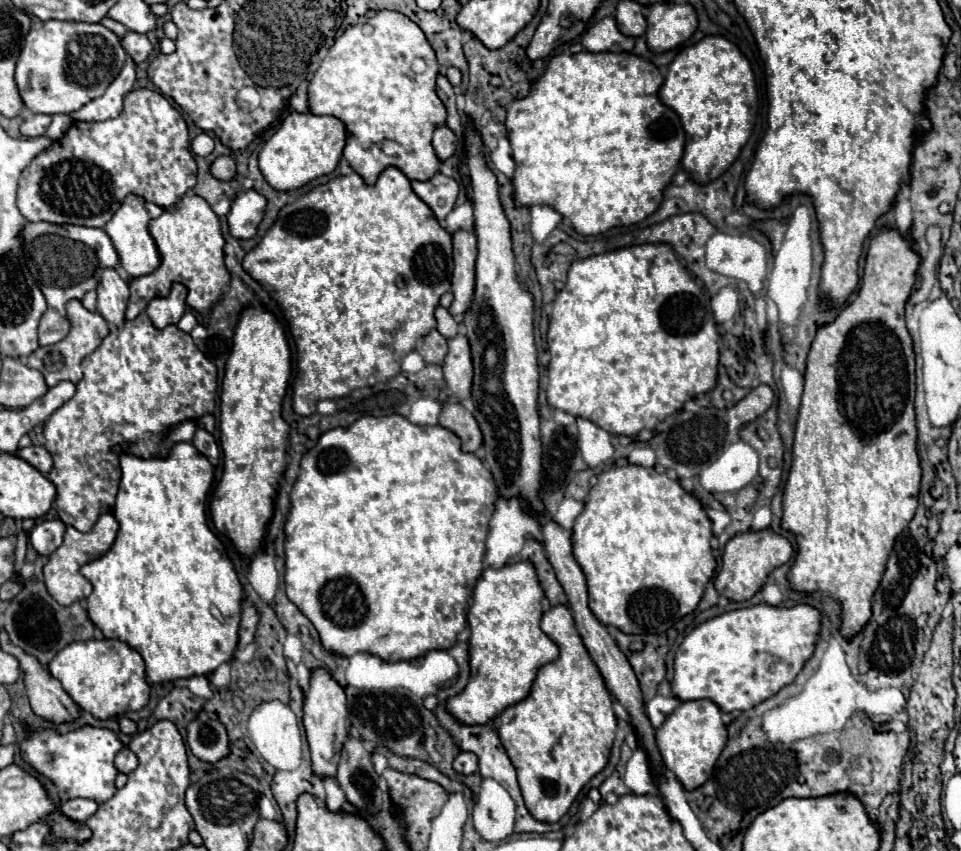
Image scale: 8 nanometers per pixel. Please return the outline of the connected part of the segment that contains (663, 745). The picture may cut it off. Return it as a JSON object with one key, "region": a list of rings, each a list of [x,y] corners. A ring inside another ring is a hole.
{"region":[[[710,700],[680,702],[678,708],[656,730],[656,746],[660,750],[664,766],[682,782],[686,790],[696,790],[708,780],[726,740],[726,726],[720,720],[720,708]]]}

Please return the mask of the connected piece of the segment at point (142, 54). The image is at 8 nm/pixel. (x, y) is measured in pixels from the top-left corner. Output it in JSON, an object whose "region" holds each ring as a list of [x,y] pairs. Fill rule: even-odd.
{"region":[[[126,32],[120,38],[120,44],[136,64],[144,62],[148,58],[148,54],[152,52],[152,44],[148,42],[148,38],[144,34],[138,34],[138,32]]]}

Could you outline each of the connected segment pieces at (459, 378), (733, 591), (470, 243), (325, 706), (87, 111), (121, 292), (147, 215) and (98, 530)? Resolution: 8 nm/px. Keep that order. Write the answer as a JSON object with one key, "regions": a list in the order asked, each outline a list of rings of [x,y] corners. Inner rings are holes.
{"regions":[[[[458,334],[448,340],[448,356],[442,362],[444,382],[450,388],[452,396],[458,400],[470,398],[472,390],[472,356],[470,356],[470,344],[464,334]]],[[[770,528],[760,530],[760,532],[744,532],[734,536],[722,554],[722,570],[718,572],[716,580],[714,580],[714,588],[720,596],[726,596],[732,602],[744,602],[750,600],[764,584],[764,580],[768,578],[768,574],[786,564],[792,556],[792,544],[774,534]]],[[[458,230],[454,236],[454,272],[452,294],[454,300],[448,308],[452,316],[464,314],[474,298],[474,264],[476,264],[476,236],[474,232]]],[[[314,670],[310,676],[310,686],[304,698],[304,728],[312,754],[312,772],[320,778],[336,776],[340,762],[342,744],[348,738],[348,718],[346,718],[346,694],[344,688],[328,676],[324,670]]],[[[126,62],[122,72],[118,74],[118,78],[106,88],[106,92],[88,102],[84,108],[80,108],[78,112],[72,112],[72,120],[84,120],[84,122],[102,122],[108,118],[116,118],[120,114],[122,108],[122,100],[124,96],[132,90],[136,82],[136,72],[134,72],[134,62]]],[[[104,268],[102,278],[96,286],[96,308],[98,314],[102,314],[108,322],[114,322],[116,326],[124,324],[124,312],[128,302],[128,284],[122,280],[122,276],[116,272],[116,268]]],[[[130,194],[122,206],[116,210],[116,214],[112,216],[112,220],[104,226],[104,232],[110,236],[114,248],[116,248],[116,254],[120,258],[120,266],[124,268],[124,272],[130,276],[130,278],[138,278],[138,276],[144,276],[148,272],[154,272],[160,264],[160,254],[156,250],[156,244],[148,232],[148,220],[156,218],[162,214],[162,208],[156,206],[156,204],[150,204],[150,202],[144,202],[140,196],[134,196]]],[[[104,514],[98,518],[98,522],[94,524],[94,528],[90,532],[80,532],[72,526],[66,528],[64,534],[64,542],[62,546],[58,546],[46,560],[44,570],[46,570],[46,588],[50,592],[50,596],[58,602],[58,604],[72,604],[76,600],[88,598],[92,592],[92,586],[86,578],[82,578],[80,574],[80,566],[88,564],[100,556],[104,556],[108,552],[108,548],[112,546],[114,538],[118,532],[118,522],[114,520],[112,514]]]]}

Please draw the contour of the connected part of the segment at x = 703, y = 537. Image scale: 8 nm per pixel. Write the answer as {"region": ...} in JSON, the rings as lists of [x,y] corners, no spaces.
{"region":[[[634,464],[613,466],[607,472],[602,472],[598,476],[598,484],[592,486],[592,490],[588,494],[588,500],[584,502],[584,510],[580,512],[580,516],[576,518],[574,528],[572,528],[572,554],[574,554],[576,562],[580,564],[584,576],[586,576],[588,606],[590,606],[592,614],[602,624],[616,626],[624,634],[664,634],[676,620],[680,620],[682,616],[694,612],[694,608],[698,606],[698,602],[700,602],[700,598],[704,594],[706,582],[712,578],[712,574],[716,570],[716,560],[714,560],[712,548],[710,548],[710,540],[712,540],[712,528],[710,526],[712,526],[712,522],[710,522],[710,518],[708,518],[706,508],[702,506],[702,502],[696,500],[690,492],[686,492],[678,484],[678,480],[670,480],[666,474],[660,474],[654,468],[644,468],[644,466]]]}

